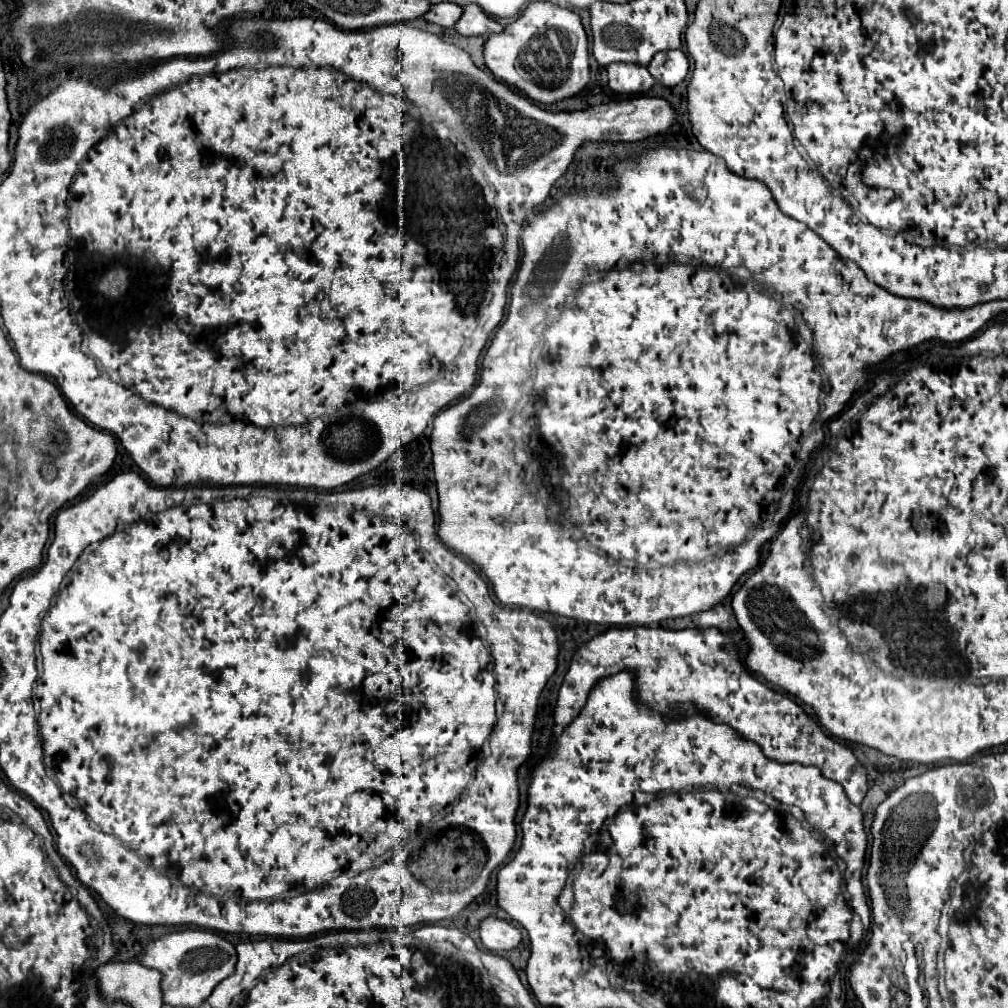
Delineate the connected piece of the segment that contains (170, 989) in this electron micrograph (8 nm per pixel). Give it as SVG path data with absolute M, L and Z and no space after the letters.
M185 929L177 933L163 935L155 939L143 957L139 957L139 963L145 967L159 969L163 975L161 987L163 987L163 999L165 1003L173 1007L197 1007L201 1005L211 991L235 971L237 953L235 947L219 937L213 931L207 929Z

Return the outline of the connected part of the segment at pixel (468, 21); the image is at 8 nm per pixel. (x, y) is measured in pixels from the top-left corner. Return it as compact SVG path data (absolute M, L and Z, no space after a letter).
M471 3L463 7L463 17L457 21L455 29L461 35L491 35L503 31L503 25Z

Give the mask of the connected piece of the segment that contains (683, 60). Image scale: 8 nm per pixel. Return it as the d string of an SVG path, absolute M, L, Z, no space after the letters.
M669 49L659 51L651 63L647 65L653 79L657 79L665 87L675 87L687 77L689 71L689 59L681 49Z

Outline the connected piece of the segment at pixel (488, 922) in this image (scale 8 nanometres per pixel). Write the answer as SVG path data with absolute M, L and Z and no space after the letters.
M499 917L483 919L479 925L479 935L483 947L495 953L515 949L521 941L521 929Z

